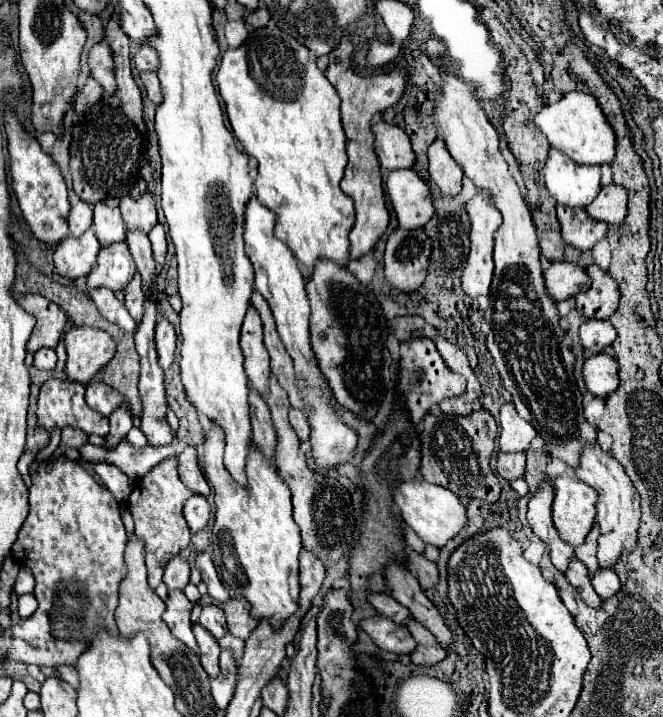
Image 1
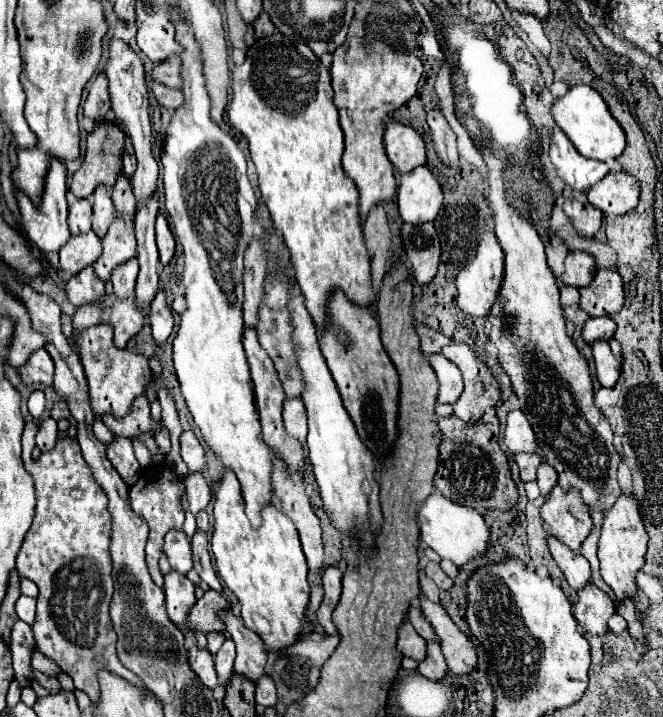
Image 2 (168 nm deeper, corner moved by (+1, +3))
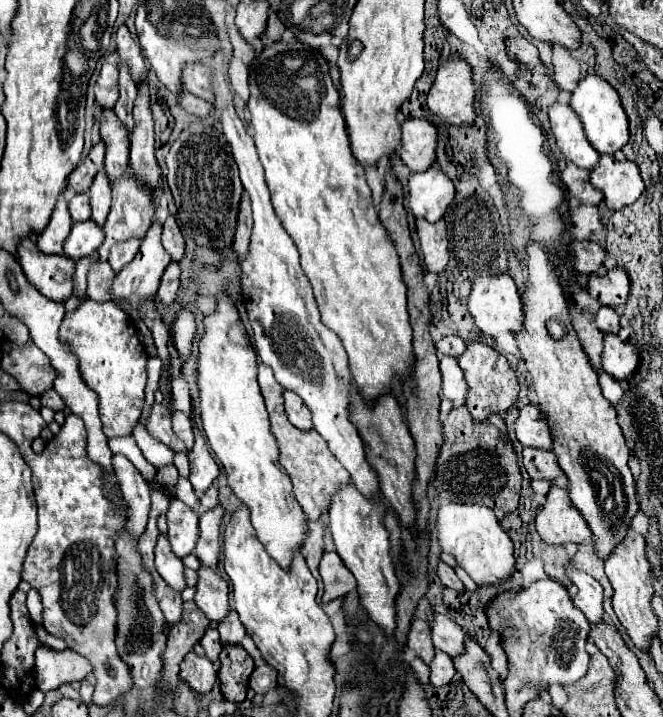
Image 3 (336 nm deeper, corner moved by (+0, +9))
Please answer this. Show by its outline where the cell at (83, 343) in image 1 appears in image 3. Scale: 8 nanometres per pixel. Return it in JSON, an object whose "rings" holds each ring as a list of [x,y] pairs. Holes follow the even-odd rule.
{"rings":[[[161,220],[153,222],[141,242],[137,256],[119,272],[113,282],[113,300],[127,298],[133,304],[131,320],[139,320],[139,300],[145,296],[155,296],[159,280],[171,262],[171,256],[161,244],[161,226]]]}

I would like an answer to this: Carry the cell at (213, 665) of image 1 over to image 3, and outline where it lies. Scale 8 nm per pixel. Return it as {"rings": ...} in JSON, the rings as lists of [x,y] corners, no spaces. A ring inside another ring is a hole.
{"rings":[[[189,652],[179,664],[179,678],[185,680],[193,692],[203,696],[211,692],[217,680],[217,668],[205,656],[197,656],[195,652]]]}

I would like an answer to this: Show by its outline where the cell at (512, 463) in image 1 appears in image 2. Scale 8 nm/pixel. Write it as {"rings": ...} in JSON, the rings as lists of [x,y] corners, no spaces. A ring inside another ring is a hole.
{"rings":[[[514,454],[514,462],[520,468],[522,482],[528,482],[528,480],[536,478],[536,470],[538,470],[542,458],[538,454]]]}

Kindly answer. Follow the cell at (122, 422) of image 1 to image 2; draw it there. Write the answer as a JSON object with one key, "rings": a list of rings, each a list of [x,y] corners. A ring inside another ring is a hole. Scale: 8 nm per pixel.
{"rings":[[[114,436],[114,440],[106,444],[106,456],[116,472],[122,476],[122,480],[132,486],[132,482],[136,482],[136,474],[140,472],[140,464],[134,456],[132,440],[124,436]]]}

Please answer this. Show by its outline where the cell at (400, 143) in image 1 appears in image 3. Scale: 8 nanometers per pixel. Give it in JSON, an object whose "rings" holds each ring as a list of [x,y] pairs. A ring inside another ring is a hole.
{"rings":[[[409,118],[401,126],[401,160],[411,172],[423,172],[435,162],[437,128],[429,120]]]}

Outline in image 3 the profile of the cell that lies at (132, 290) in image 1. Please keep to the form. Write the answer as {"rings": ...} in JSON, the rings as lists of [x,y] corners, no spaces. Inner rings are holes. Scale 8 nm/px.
{"rings":[[[137,238],[115,244],[115,246],[111,248],[111,254],[109,254],[109,264],[111,264],[111,268],[113,268],[115,272],[121,272],[121,268],[123,268],[125,264],[129,264],[129,262],[135,258],[135,254],[139,252],[139,244],[141,244],[141,240],[137,240]]]}

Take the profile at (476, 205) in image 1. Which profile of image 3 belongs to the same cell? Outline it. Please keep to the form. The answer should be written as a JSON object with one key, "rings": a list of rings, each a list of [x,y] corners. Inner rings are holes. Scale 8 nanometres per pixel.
{"rings":[[[509,274],[497,276],[477,276],[473,280],[473,292],[469,296],[469,312],[475,324],[487,334],[490,339],[503,344],[517,344],[515,334],[523,328],[523,306],[517,286]]]}

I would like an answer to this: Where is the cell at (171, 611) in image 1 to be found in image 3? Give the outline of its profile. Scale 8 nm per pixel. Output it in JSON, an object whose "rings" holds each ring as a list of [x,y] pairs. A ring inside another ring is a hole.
{"rings":[[[159,534],[157,546],[155,546],[155,568],[161,574],[161,578],[175,590],[181,592],[185,588],[183,580],[183,562],[177,558],[171,550],[171,544],[167,540],[167,534]]]}

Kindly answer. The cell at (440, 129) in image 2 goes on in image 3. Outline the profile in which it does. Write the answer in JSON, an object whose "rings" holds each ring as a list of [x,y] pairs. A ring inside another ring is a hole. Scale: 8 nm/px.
{"rings":[[[449,56],[437,70],[435,82],[427,94],[427,106],[433,114],[455,126],[471,126],[475,122],[473,104],[473,68],[463,58]]]}

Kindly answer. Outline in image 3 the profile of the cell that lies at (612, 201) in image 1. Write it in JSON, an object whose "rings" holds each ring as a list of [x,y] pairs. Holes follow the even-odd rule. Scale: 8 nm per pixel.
{"rings":[[[599,156],[595,168],[591,170],[591,182],[605,194],[605,204],[611,210],[621,210],[633,204],[643,194],[643,180],[635,162],[619,162],[615,156]]]}

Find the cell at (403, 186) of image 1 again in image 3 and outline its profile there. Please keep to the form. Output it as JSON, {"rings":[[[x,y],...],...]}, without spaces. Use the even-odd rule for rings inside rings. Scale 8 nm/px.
{"rings":[[[431,166],[425,172],[411,174],[409,178],[409,208],[413,216],[437,222],[455,198],[455,186],[451,178],[439,168]]]}

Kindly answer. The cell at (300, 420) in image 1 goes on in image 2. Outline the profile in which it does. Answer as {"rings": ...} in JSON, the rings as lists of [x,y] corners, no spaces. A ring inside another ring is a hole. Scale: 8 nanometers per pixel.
{"rings":[[[300,398],[286,400],[286,402],[284,402],[282,418],[284,418],[284,428],[286,428],[286,432],[288,432],[292,438],[296,438],[296,440],[306,442],[306,434],[308,434],[306,410],[304,410],[304,404],[302,404]]]}

